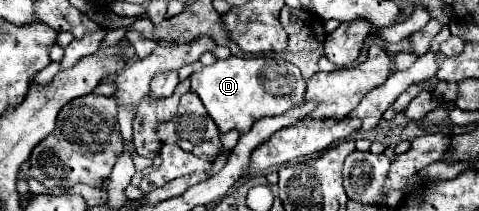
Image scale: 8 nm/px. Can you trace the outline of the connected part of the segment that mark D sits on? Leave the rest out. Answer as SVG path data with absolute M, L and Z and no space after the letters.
M229 57L225 61L217 61L211 67L203 67L201 71L191 75L191 91L195 91L211 119L217 123L221 133L237 129L247 133L251 125L269 115L283 115L303 101L305 95L305 79L301 71L277 57Z

